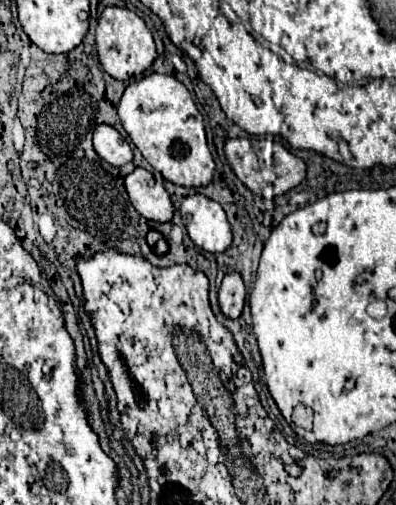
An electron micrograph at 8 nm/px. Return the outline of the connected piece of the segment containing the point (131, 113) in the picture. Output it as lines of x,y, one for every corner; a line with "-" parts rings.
153,73
129,83
117,111
135,147
167,181
181,187
205,187
213,179
215,161
205,139
203,115
181,81
171,75

